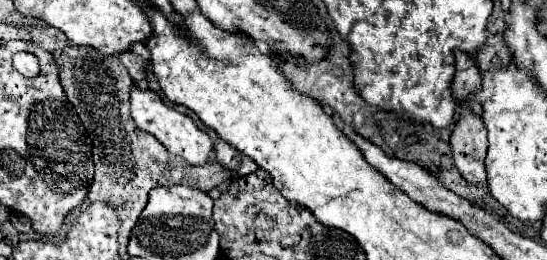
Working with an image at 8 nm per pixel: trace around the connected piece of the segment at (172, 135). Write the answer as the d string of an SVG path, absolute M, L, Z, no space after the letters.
M137 85L131 89L131 117L141 131L155 135L169 153L187 159L191 165L203 165L209 159L209 155L213 153L211 137L205 131L201 131L189 115L183 115L183 113L167 107L161 101L161 97L151 89L139 89Z

